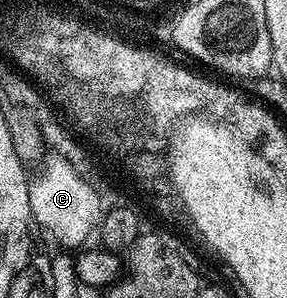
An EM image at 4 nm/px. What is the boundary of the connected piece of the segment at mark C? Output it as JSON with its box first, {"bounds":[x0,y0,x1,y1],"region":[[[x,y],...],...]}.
{"bounds":[29,154,105,248],"region":[[[48,154],[42,160],[39,172],[30,176],[29,205],[31,206],[31,218],[39,223],[60,243],[60,248],[82,248],[86,239],[96,234],[99,220],[105,212],[98,200],[98,194],[93,186],[84,181],[82,176],[74,171],[73,165],[65,161],[65,157]]]}

